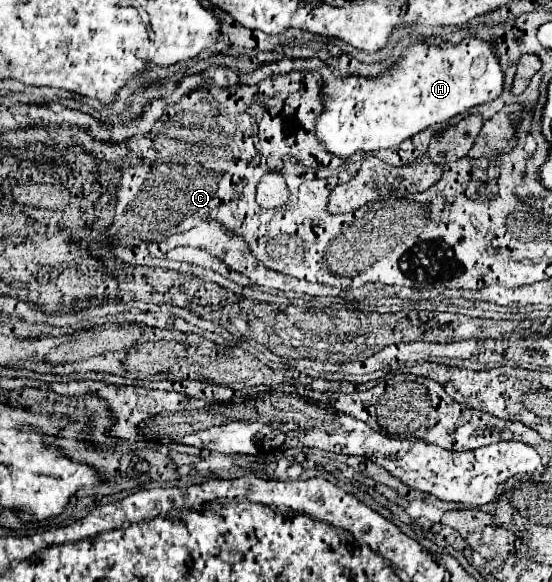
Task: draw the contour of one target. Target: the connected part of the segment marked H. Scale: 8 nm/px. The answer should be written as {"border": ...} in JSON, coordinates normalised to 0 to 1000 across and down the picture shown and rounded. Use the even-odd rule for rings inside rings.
{"border":[[[844,62],[830,76],[801,72],[775,76],[754,72],[728,86],[714,110],[688,134],[630,134],[616,148],[587,148],[587,165],[598,168],[591,189],[583,192],[572,230],[587,254],[609,268],[638,268],[649,261],[674,261],[692,254],[721,251],[725,244],[775,223],[786,213],[801,213],[830,196],[851,192],[855,186],[899,172],[913,158],[913,124],[899,93],[899,69],[877,69],[866,62]]]}

